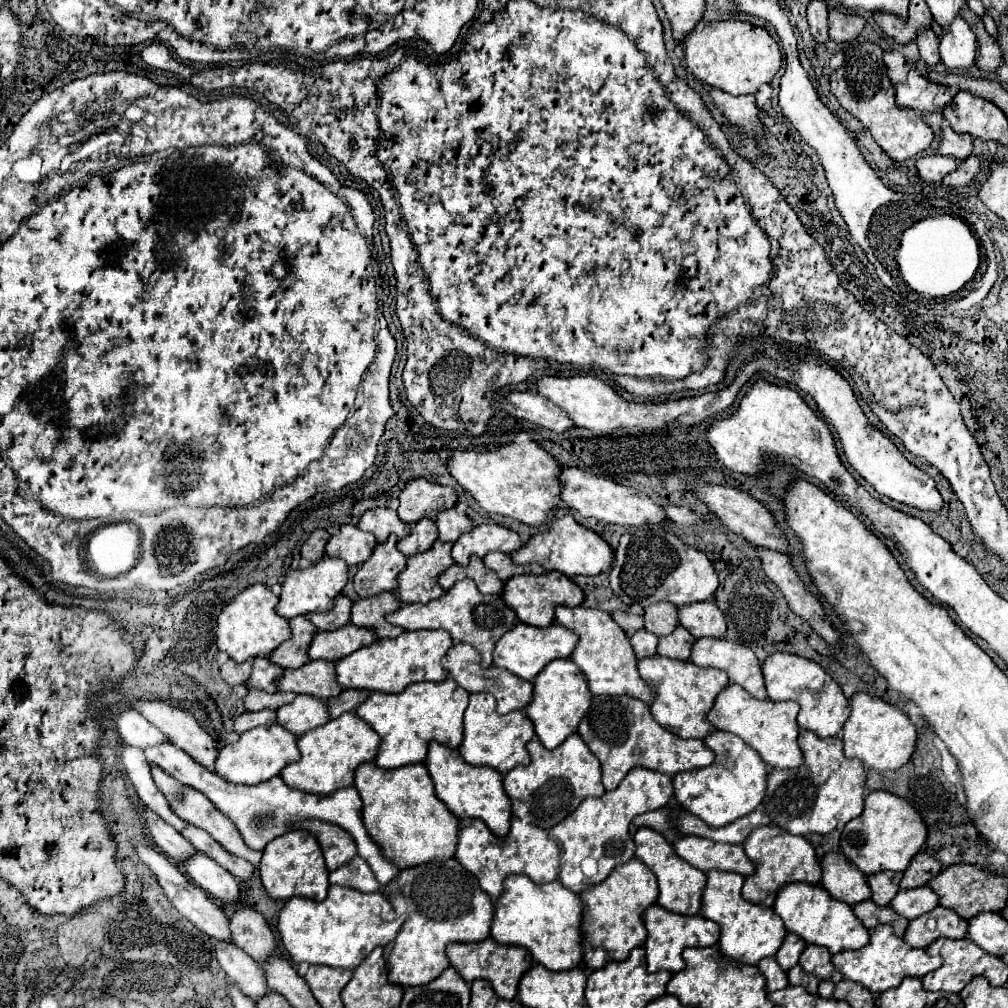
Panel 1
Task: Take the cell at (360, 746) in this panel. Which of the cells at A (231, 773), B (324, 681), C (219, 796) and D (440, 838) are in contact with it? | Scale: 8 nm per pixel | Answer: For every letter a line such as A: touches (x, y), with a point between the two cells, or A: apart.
A: touches (293, 761)
B: apart
C: touches (311, 792)
D: touches (356, 767)

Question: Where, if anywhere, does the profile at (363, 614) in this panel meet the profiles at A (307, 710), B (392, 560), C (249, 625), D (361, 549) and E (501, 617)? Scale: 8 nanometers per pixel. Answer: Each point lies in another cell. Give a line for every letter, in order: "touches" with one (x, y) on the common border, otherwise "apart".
A: apart
B: touches (375, 594)
C: apart
D: apart
E: touches (391, 623)

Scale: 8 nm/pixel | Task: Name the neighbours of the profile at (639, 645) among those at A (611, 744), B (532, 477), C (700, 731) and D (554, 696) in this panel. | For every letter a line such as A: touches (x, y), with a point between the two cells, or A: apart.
A: apart
B: apart
C: touches (646, 657)
D: apart

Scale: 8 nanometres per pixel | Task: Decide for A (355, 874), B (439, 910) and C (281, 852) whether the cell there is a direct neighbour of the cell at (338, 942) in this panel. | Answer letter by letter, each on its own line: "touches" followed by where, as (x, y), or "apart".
A: touches (355, 889)
B: touches (395, 911)
C: touches (310, 898)

